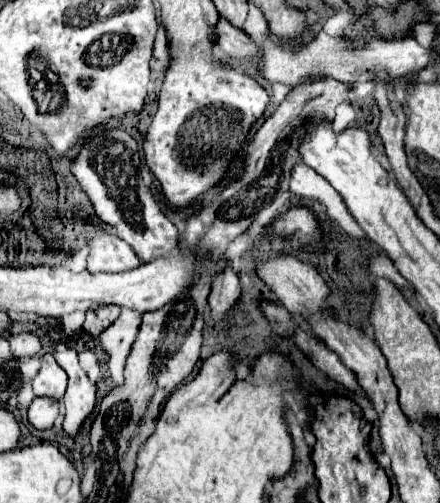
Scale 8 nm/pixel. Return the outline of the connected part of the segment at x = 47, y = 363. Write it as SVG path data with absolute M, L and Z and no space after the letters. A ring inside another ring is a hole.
M50 352L44 354L42 368L32 382L34 394L62 400L62 394L66 392L66 384L68 384L68 374L58 366L58 362L54 360L54 356Z

